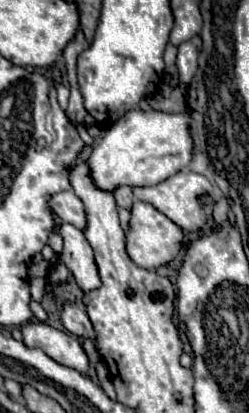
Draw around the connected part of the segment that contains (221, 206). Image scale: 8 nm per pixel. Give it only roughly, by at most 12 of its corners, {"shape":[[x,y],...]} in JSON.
{"shape":[[219,198],[213,208],[215,222],[225,222],[229,212],[227,198]]}

